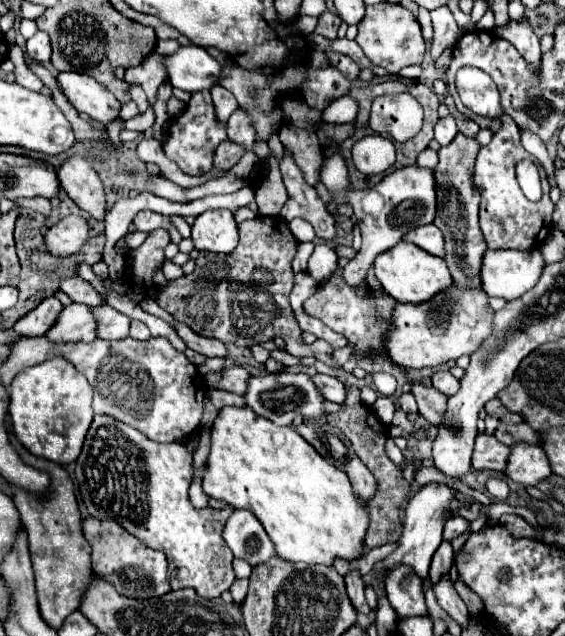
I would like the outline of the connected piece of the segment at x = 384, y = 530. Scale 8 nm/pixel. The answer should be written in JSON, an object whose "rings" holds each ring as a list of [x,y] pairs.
{"rings":[[[347,385],[347,401],[341,405],[341,411],[327,415],[327,423],[339,427],[353,443],[353,451],[359,455],[359,459],[369,467],[369,471],[377,479],[377,495],[371,497],[369,501],[369,515],[371,515],[371,525],[367,529],[365,543],[367,547],[379,547],[385,543],[395,543],[399,541],[401,535],[401,521],[399,521],[399,507],[401,503],[409,497],[411,485],[405,481],[401,469],[393,465],[393,461],[385,455],[385,441],[387,441],[387,425],[375,417],[375,411],[365,407],[359,399],[359,389],[353,385]]]}

